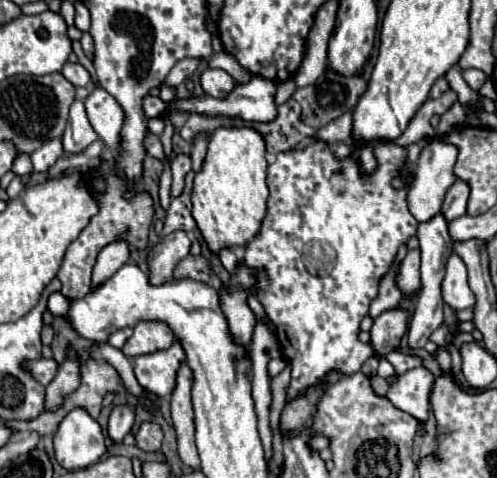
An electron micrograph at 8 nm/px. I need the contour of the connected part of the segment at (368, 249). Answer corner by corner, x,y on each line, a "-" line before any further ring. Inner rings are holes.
315,141
299,151
277,153
277,159
267,167
267,185
271,191
267,201
269,209
263,219
261,233
245,247
243,263
255,271
257,299
275,325
283,357
291,363
287,401
309,385
317,383
327,371
337,369
345,375
351,375
361,369
365,359
375,355
371,343
359,341
359,325
369,313
369,305
379,293
379,281
393,265
399,245
407,243
409,237
417,233
417,219
407,207
407,191
411,189
411,181
399,189
391,187
391,181
397,177
415,177
415,173
403,175
407,165
407,147
381,143
373,147
373,153
377,159
377,169
371,175
363,175
357,155
337,159
323,141
-
315,241
327,241
337,253
335,267
327,269
325,275
311,275
303,265
303,247

